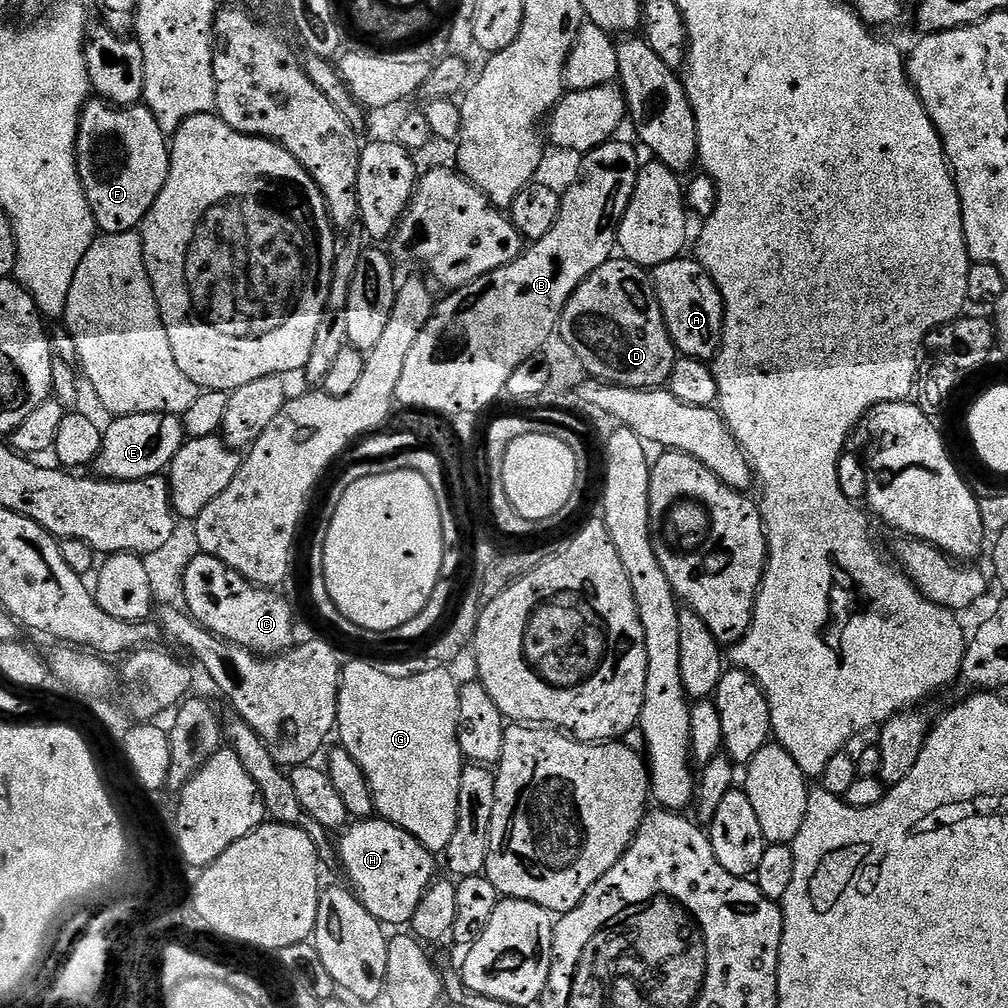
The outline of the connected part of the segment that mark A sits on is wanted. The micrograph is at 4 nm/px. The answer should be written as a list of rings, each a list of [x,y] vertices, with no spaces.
[[[684,259],[662,262],[662,266],[651,269],[650,279],[677,353],[684,358],[708,362],[720,351],[720,339],[724,333],[724,303],[718,286],[699,260]]]

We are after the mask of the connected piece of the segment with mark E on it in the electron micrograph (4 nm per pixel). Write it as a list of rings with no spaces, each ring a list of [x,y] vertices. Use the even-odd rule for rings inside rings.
[[[130,414],[118,416],[104,432],[104,445],[98,454],[94,468],[105,480],[151,480],[161,475],[171,465],[178,450],[185,444],[184,421],[179,416],[170,414]]]

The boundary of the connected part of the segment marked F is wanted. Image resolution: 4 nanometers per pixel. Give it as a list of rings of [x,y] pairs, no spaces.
[[[89,99],[84,106],[78,126],[76,165],[88,205],[96,219],[97,229],[101,233],[135,232],[143,225],[158,194],[162,194],[162,186],[166,186],[166,178],[170,174],[171,157],[169,137],[158,126],[149,108],[143,106],[117,108],[106,100]]]

